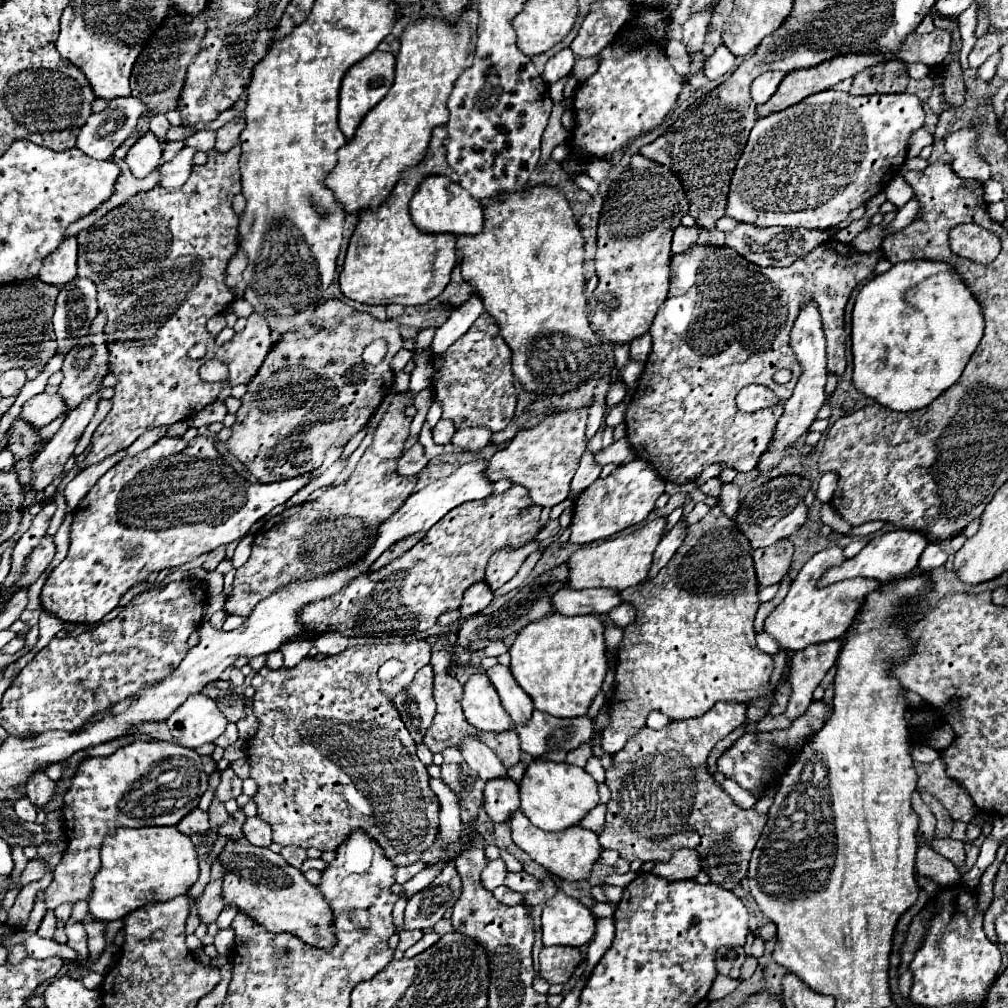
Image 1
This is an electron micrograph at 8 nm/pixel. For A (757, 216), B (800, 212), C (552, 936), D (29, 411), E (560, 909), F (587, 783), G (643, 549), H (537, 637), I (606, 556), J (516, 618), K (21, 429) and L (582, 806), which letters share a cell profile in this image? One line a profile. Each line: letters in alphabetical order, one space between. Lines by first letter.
A B
C E
D
F L
G I
H
J
K

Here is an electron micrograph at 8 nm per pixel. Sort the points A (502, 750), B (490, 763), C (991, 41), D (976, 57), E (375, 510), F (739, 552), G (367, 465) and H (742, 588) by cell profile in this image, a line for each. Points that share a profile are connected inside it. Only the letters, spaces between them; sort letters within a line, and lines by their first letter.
A
B
C D
E G
F H

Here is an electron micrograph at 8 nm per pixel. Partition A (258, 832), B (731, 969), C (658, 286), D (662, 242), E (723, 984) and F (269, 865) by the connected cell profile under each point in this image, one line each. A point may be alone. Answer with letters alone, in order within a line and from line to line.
A
B
C D
E
F

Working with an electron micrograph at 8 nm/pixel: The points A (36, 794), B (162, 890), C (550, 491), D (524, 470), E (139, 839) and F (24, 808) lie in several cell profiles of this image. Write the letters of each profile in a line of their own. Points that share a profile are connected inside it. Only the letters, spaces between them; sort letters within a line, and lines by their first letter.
A
B E
C D
F

